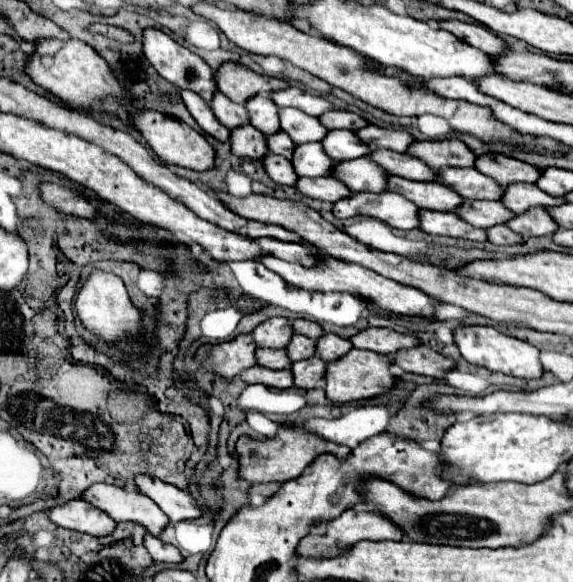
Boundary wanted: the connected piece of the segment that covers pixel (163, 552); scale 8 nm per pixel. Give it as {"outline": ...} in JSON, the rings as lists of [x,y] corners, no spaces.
{"outline":[[[147,534],[143,544],[145,544],[145,548],[149,550],[149,554],[155,562],[171,562],[171,564],[181,564],[183,562],[181,552],[173,544],[163,542],[161,538],[155,538],[155,536]]]}

